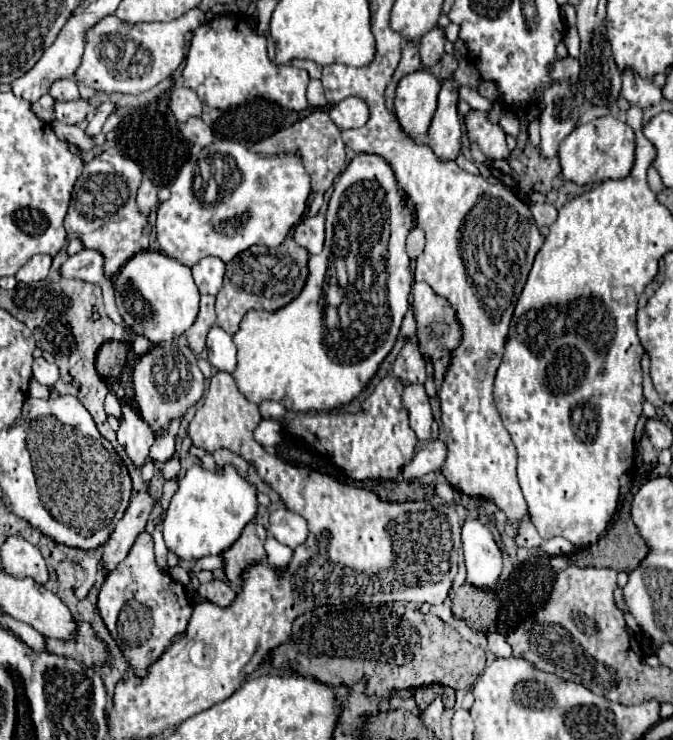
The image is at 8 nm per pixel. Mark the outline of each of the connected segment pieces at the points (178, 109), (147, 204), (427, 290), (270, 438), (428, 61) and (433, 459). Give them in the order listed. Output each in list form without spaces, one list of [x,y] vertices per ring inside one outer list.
[[[173,87],[169,93],[169,109],[183,123],[189,117],[201,115],[201,99],[189,87]]]
[[[143,177],[141,185],[139,185],[137,205],[139,205],[139,211],[143,215],[149,215],[159,205],[159,201],[157,201],[157,187],[147,177]]]
[[[413,285],[413,309],[421,353],[427,357],[443,357],[459,345],[461,327],[453,317],[453,309],[449,309],[445,299],[437,297],[429,285]]]
[[[261,421],[261,425],[257,425],[257,429],[255,429],[255,437],[257,437],[257,441],[259,441],[263,447],[277,445],[277,443],[283,439],[281,423]]]
[[[435,25],[431,31],[427,31],[421,39],[419,39],[419,49],[421,49],[421,59],[423,59],[423,67],[429,69],[431,65],[435,65],[441,55],[443,55],[443,45],[445,45],[445,29]]]
[[[431,441],[429,445],[421,445],[411,457],[411,461],[407,461],[401,467],[401,477],[405,481],[413,481],[431,471],[439,471],[445,461],[445,455],[447,455],[447,447],[441,441]]]

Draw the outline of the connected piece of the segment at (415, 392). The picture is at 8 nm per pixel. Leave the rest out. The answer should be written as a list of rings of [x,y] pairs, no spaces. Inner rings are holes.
[[[407,385],[405,387],[405,407],[409,411],[411,429],[417,435],[417,441],[427,441],[431,437],[433,413],[429,405],[429,397],[423,385]]]

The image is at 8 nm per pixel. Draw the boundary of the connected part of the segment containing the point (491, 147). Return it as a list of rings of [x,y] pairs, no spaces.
[[[471,109],[465,115],[465,129],[471,141],[479,145],[479,149],[485,153],[489,159],[505,159],[509,157],[507,141],[505,141],[505,131],[499,123],[491,123],[487,111],[477,111]]]

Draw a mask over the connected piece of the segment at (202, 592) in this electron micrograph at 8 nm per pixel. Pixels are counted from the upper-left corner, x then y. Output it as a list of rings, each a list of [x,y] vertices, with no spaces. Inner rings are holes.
[[[213,579],[211,583],[201,585],[197,593],[199,593],[201,599],[211,601],[211,603],[215,603],[215,605],[219,605],[219,607],[227,607],[227,605],[231,605],[233,599],[235,599],[235,591],[233,591],[229,585],[225,585],[223,581],[217,581],[217,579]]]

